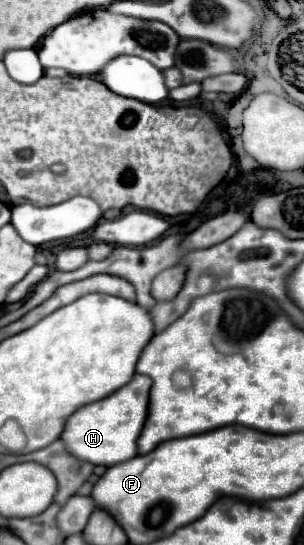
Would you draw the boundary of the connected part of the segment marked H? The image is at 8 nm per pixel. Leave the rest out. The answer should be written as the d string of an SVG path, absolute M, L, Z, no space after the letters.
M136 374L132 382L116 390L114 394L76 410L68 418L60 438L66 442L66 446L70 446L70 452L76 458L82 458L84 462L90 462L96 466L114 466L118 462L132 460L134 456L138 456L136 442L148 418L150 388L152 388L152 380L144 374Z

